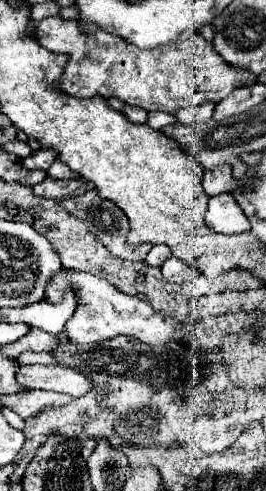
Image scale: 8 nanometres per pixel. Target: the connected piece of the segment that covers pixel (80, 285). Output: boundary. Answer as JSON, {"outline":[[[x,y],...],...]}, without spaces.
{"outline":[[[76,269],[56,271],[46,283],[44,301],[60,303],[68,289],[72,289],[78,299],[78,307],[76,307],[72,319],[64,327],[64,333],[66,333],[68,341],[72,341],[72,343],[80,343],[80,339],[106,341],[106,339],[112,339],[118,335],[130,335],[148,345],[160,345],[160,343],[166,345],[172,341],[182,341],[186,335],[184,329],[176,327],[176,321],[172,321],[170,317],[164,317],[160,313],[154,313],[150,303],[146,303],[138,297],[132,297],[132,295],[124,295],[122,291],[112,287],[106,279],[94,277],[90,273],[82,273]]]}

